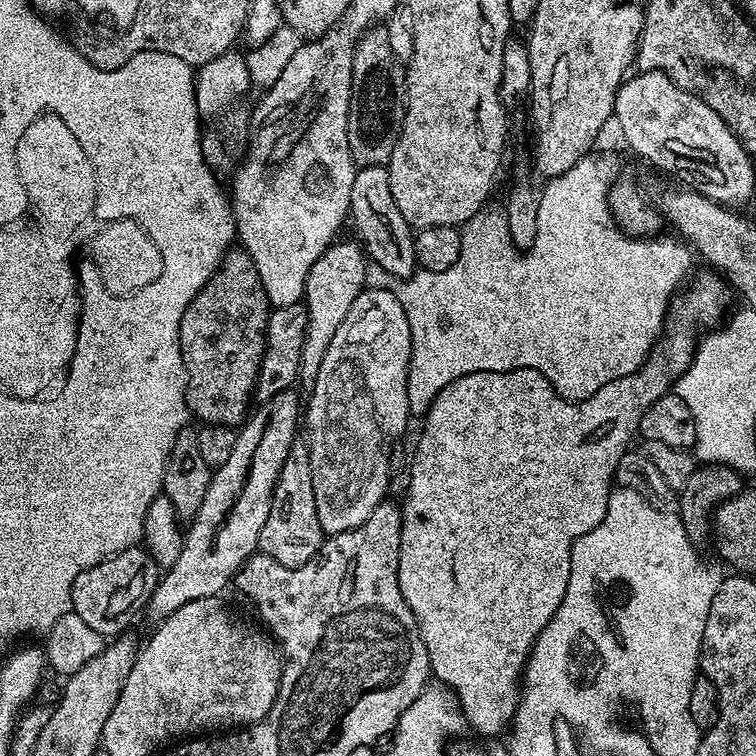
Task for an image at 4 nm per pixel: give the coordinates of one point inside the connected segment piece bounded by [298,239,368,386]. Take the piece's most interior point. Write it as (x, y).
(338, 277)

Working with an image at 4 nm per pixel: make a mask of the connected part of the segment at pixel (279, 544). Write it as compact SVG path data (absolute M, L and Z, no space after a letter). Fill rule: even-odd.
M296 442L289 451L281 473L278 474L270 514L267 515L266 524L262 529L259 551L274 558L274 562L280 562L282 566L297 568L314 558L325 539L326 534L318 522L318 506L314 502L308 445Z

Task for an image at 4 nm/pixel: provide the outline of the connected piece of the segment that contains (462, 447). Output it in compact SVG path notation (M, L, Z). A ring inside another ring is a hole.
M712 270L707 271L702 273L696 281L693 279L687 286L681 287L680 291L673 295L668 306L663 335L653 344L644 365L634 374L626 374L625 377L607 383L585 400L568 400L560 396L555 392L552 383L542 374L538 374L538 370L515 368L509 372L466 374L450 382L450 386L443 388L432 399L431 406L424 413L422 417L424 429L420 432L420 441L416 444L416 452L414 448L414 455L410 460L410 471L406 477L408 497L402 500L400 509L402 530L400 531L398 582L402 590L402 598L406 598L406 606L410 606L414 614L420 637L426 646L431 675L435 679L437 676L440 679L437 681L443 687L451 688L456 693L469 729L473 728L484 736L496 736L499 732L509 731L512 719L516 716L516 705L520 702L522 677L528 656L532 653L534 642L538 634L542 634L546 622L550 622L558 606L562 606L562 598L566 594L566 582L570 582L572 541L594 530L594 526L602 522L614 487L618 458L622 458L622 454L629 451L631 444L628 443L631 442L632 435L635 437L639 433L642 414L650 410L650 406L654 406L658 398L669 395L676 379L691 366L692 359L696 356L698 337L701 335L700 328L715 329L725 319L732 296L734 300L733 289L723 275Z

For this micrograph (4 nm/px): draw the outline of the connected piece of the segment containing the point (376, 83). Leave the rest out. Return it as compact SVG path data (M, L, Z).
M373 26L364 33L364 37L356 44L354 62L352 63L352 97L348 111L348 141L352 162L357 168L369 168L379 164L387 165L394 154L394 146L400 140L400 131L404 121L404 86L406 83L406 68L394 56L387 37L387 27Z

